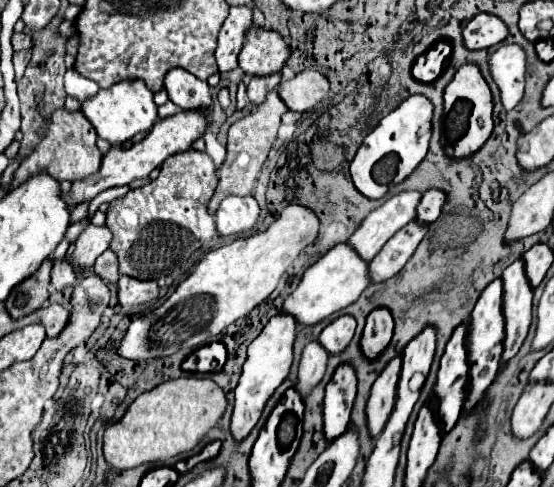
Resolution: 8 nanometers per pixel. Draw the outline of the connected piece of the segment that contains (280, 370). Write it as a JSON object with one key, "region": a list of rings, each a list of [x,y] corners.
{"region":[[[279,312],[265,324],[261,334],[251,342],[247,350],[247,360],[243,364],[243,372],[239,384],[235,388],[235,410],[231,418],[231,432],[235,440],[243,440],[251,428],[257,424],[265,402],[279,388],[279,384],[287,378],[293,362],[293,342],[297,338],[297,320],[291,314]]]}

